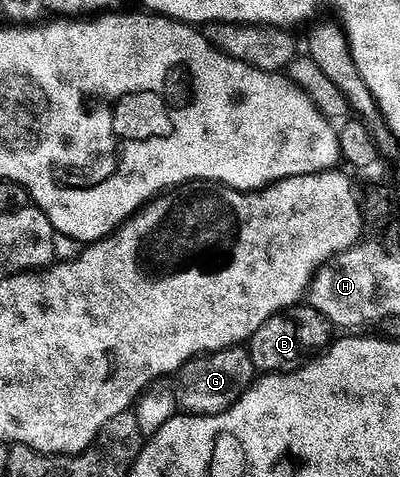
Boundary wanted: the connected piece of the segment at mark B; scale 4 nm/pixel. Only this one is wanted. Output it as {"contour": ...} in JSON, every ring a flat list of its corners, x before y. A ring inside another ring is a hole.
{"contour":[[294,307,284,313,277,313,255,335,250,337,247,348,251,363,261,375,284,375,304,369,311,361,316,361,331,344,331,326,327,318,319,315,312,307]]}

